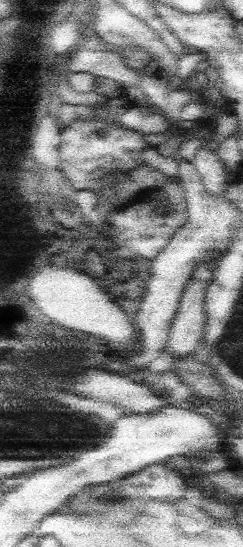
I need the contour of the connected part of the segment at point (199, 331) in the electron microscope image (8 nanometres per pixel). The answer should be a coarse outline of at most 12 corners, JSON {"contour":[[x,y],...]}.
{"contour":[[196,266],[172,320],[172,358],[192,354],[204,340],[204,300],[216,272]]}

